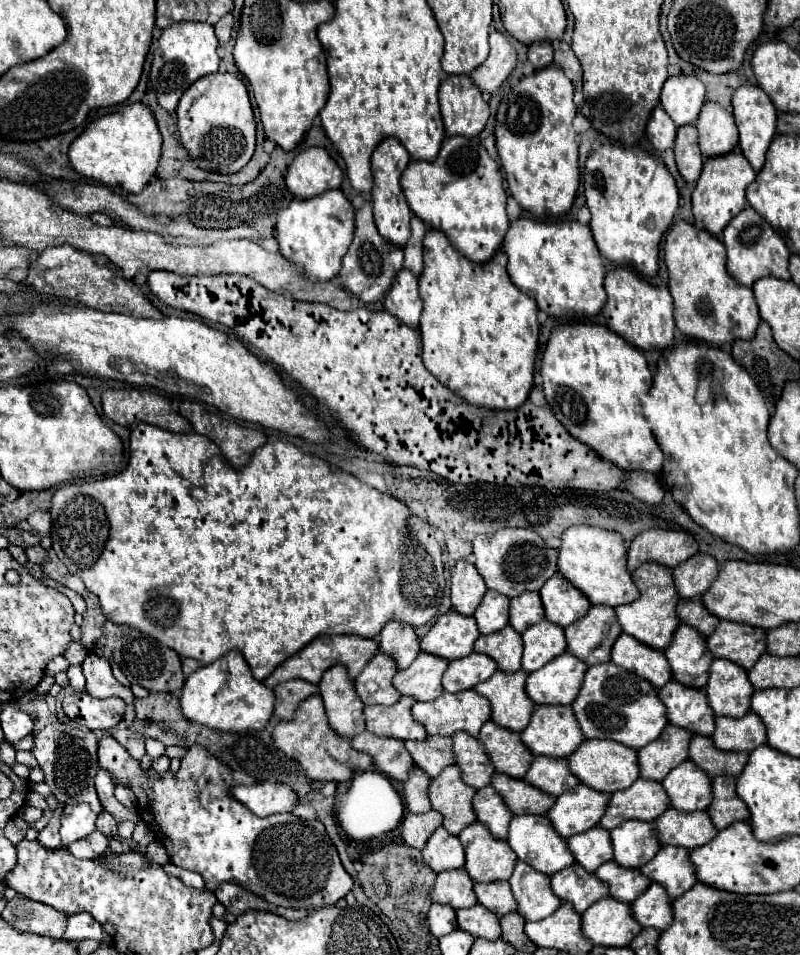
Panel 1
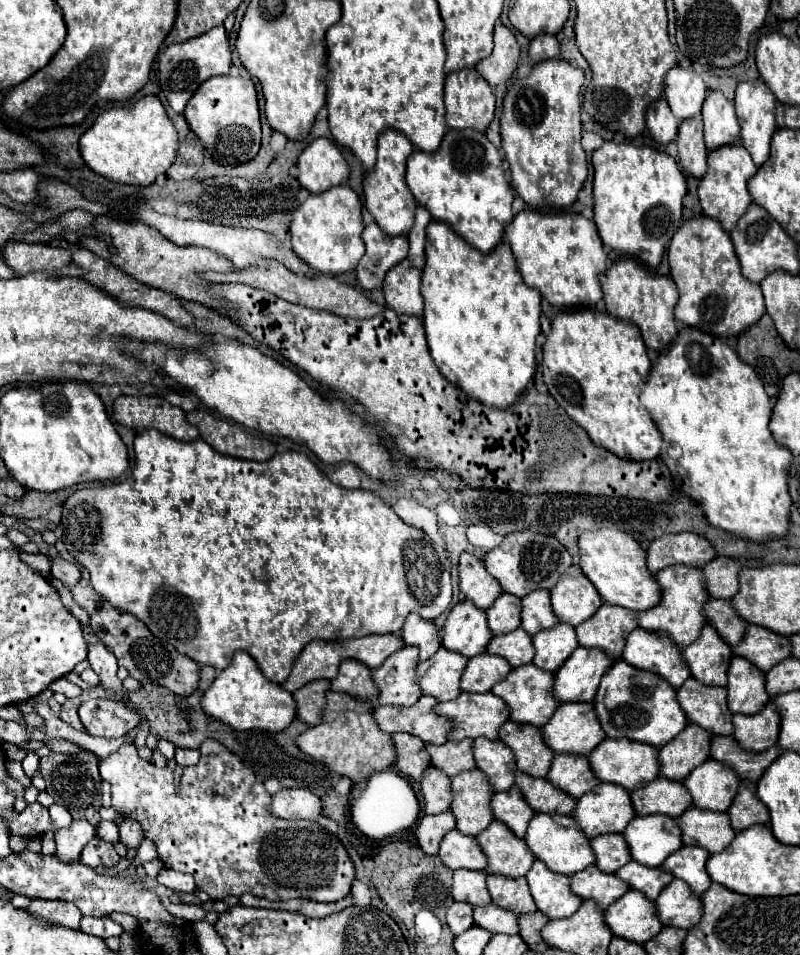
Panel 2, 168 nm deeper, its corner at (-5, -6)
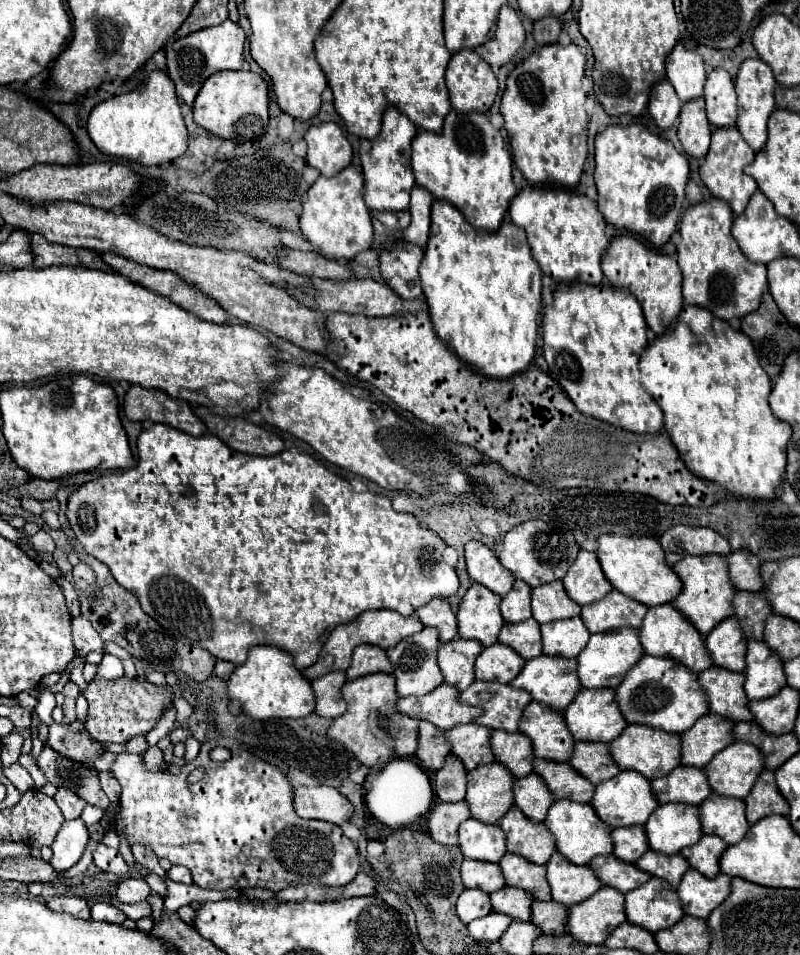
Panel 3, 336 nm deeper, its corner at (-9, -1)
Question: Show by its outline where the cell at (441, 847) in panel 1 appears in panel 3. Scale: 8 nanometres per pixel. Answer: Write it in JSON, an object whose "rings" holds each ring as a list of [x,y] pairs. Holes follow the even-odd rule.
{"rings":[[[469,818],[459,826],[459,848],[465,858],[481,862],[499,862],[507,852],[499,826],[481,824],[475,818]]]}

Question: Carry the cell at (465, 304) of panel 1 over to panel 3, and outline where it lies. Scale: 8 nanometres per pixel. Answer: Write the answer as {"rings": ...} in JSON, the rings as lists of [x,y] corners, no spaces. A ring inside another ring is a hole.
{"rings":[[[435,200],[431,210],[431,234],[425,258],[419,266],[421,288],[429,304],[431,324],[441,342],[481,376],[507,380],[529,368],[537,346],[537,320],[541,314],[541,270],[531,258],[525,232],[503,222],[497,232],[475,230],[449,202]]]}

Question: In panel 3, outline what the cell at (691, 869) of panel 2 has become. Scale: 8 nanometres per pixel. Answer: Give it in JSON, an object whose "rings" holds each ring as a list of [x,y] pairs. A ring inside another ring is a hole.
{"rings":[[[701,836],[701,840],[693,846],[681,850],[681,856],[689,862],[689,866],[701,872],[705,878],[715,878],[719,874],[719,854],[725,850],[725,842],[715,836]]]}

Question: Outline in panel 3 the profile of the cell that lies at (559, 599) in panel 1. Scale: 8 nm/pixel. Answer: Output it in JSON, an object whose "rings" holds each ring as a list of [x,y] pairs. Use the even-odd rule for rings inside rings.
{"rings":[[[581,550],[569,572],[563,578],[567,596],[579,606],[587,606],[591,602],[601,600],[607,592],[611,592],[611,584],[601,572],[595,552]]]}

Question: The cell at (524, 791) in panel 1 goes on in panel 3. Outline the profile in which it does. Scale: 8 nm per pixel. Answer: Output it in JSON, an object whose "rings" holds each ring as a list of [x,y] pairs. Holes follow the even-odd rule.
{"rings":[[[533,760],[533,772],[541,776],[553,794],[555,800],[573,800],[587,804],[591,802],[591,794],[595,790],[593,784],[589,784],[581,774],[577,774],[567,762],[549,762],[549,760]]]}

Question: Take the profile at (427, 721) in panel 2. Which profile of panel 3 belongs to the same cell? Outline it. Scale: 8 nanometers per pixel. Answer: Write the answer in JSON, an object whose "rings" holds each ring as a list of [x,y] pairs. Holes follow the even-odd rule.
{"rings":[[[441,684],[427,696],[399,698],[397,710],[409,718],[427,720],[439,730],[449,730],[459,724],[473,722],[481,714],[481,710],[457,702],[457,694],[459,692],[453,686]]]}

